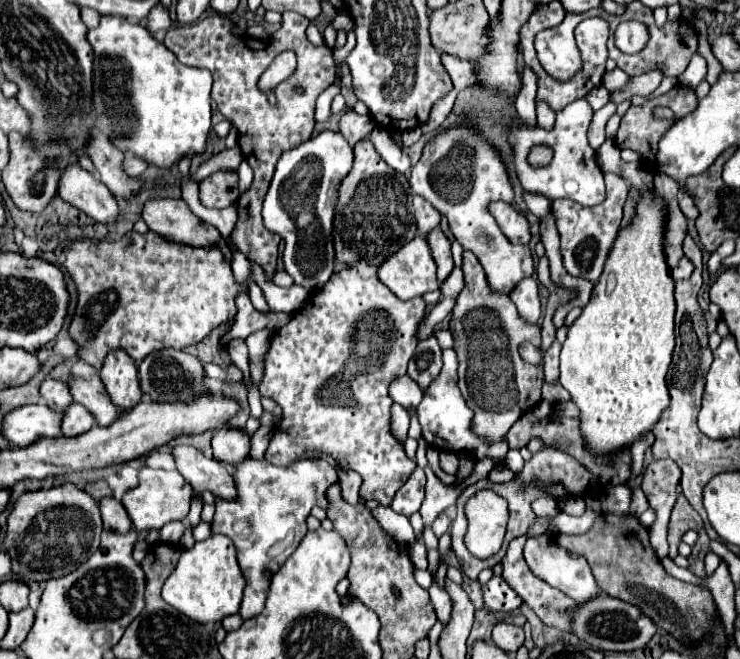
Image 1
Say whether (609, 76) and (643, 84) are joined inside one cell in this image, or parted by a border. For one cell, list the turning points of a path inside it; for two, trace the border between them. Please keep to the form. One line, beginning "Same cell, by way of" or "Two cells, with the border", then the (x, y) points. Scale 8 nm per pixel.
Two cells, with the border (611, 93), (621, 92), (629, 84), (632, 76)

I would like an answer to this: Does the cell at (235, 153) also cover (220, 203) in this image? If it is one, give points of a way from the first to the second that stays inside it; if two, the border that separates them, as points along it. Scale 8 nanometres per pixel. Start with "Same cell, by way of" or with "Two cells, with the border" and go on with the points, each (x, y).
Two cells, with the border (199, 183), (200, 181), (206, 179), (206, 177), (210, 177), (212, 173), (216, 173), (216, 171), (222, 171), (222, 169), (236, 171)

